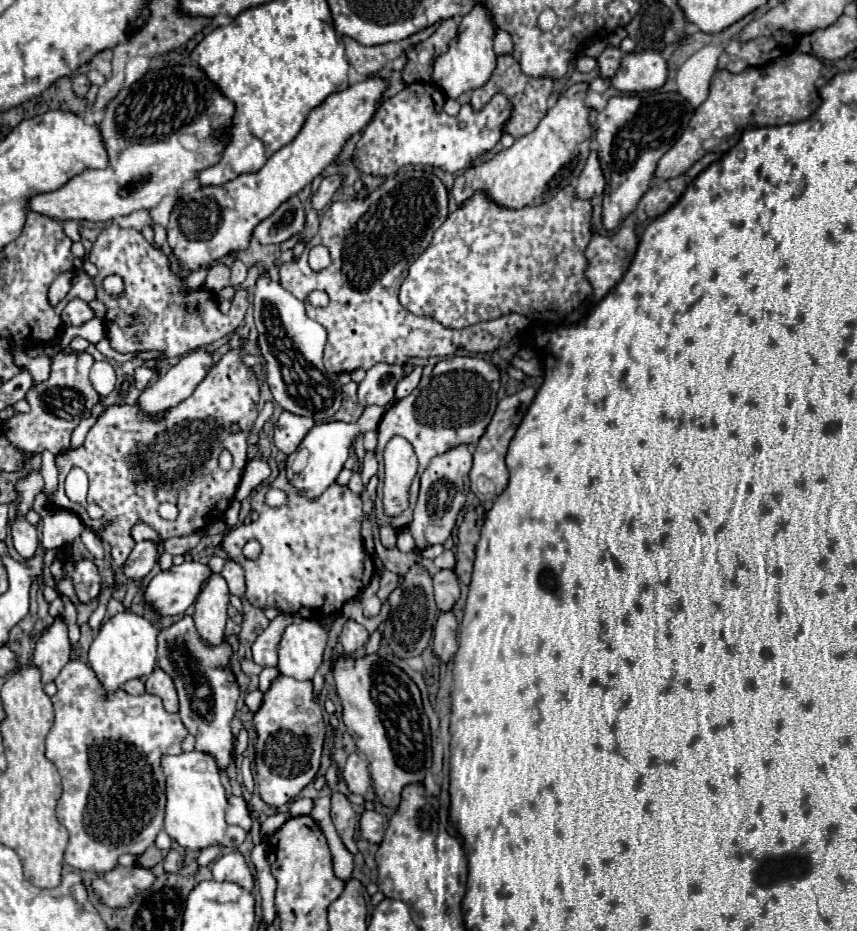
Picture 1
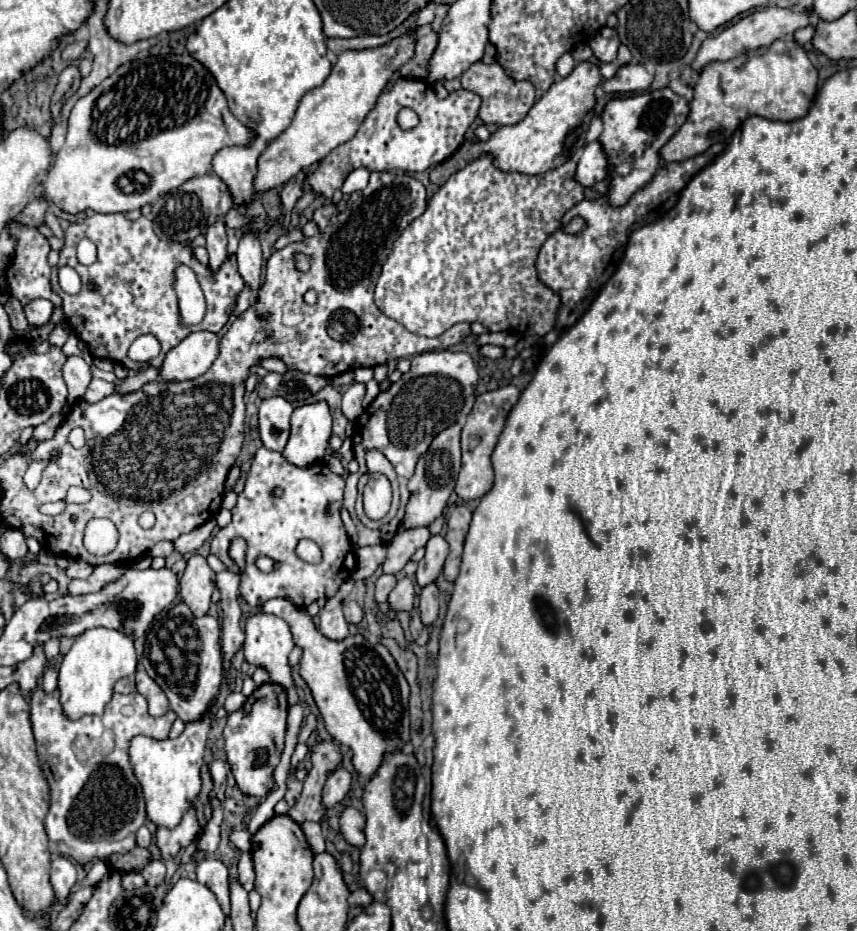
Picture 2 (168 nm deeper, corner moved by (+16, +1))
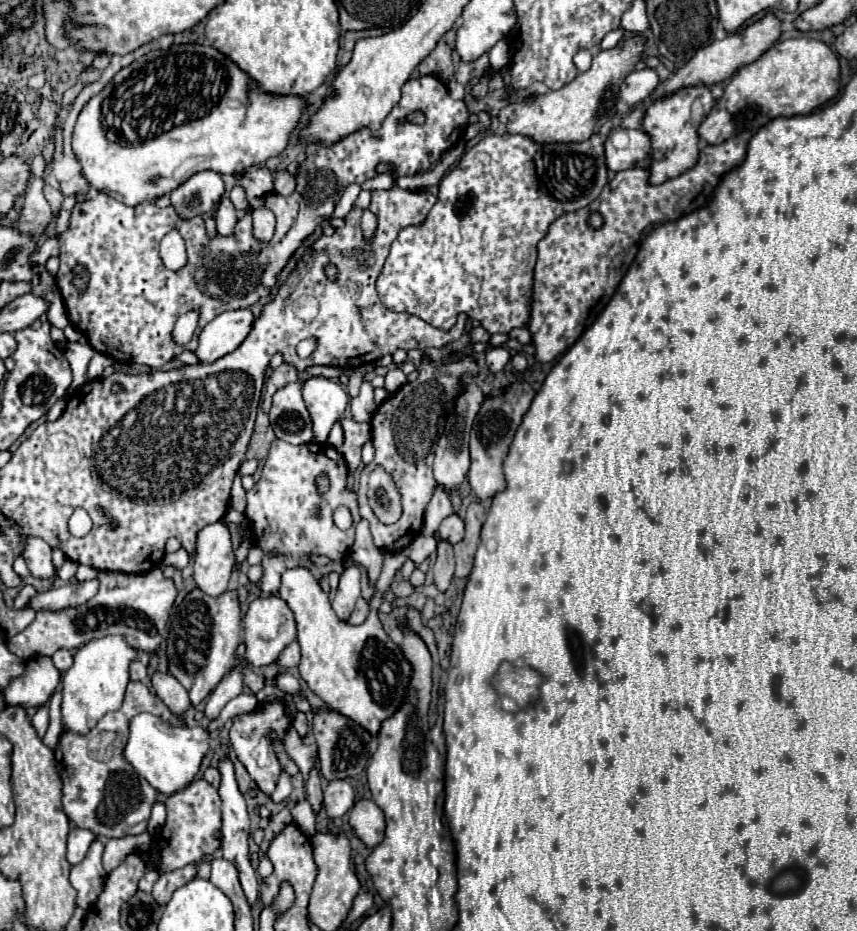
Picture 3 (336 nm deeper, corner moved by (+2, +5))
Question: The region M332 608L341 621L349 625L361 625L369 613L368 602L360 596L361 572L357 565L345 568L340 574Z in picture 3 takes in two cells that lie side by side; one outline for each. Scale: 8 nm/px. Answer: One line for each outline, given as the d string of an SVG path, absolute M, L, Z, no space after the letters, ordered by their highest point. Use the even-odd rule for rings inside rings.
M352 565L345 568L342 574L340 574L340 581L338 589L336 590L336 596L331 602L332 608L341 621L347 621L352 611L356 606L356 602L360 596L360 579L361 572L357 565Z
M358 598L354 611L352 611L350 617L347 618L347 621L345 621L345 623L348 623L352 626L361 625L363 621L366 620L366 616L368 616L368 613L368 602L366 602L363 598Z

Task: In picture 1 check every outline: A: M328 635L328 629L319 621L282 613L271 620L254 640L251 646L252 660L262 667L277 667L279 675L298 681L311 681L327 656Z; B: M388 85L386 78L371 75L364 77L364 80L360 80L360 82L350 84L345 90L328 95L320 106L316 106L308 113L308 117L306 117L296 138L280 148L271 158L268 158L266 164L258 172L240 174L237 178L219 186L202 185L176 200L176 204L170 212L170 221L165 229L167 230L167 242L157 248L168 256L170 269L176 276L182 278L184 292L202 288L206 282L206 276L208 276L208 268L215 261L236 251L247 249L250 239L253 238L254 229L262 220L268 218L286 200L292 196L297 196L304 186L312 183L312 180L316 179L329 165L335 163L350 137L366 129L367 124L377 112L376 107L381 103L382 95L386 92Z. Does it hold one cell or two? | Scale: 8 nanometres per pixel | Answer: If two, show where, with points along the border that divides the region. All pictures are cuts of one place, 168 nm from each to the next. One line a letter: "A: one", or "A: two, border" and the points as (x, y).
A: two, border (298, 620), (290, 623), (283, 630), (277, 641), (277, 666)
B: two, border (166, 243), (173, 251), (176, 259), (186, 268), (192, 270), (203, 266), (207, 268)

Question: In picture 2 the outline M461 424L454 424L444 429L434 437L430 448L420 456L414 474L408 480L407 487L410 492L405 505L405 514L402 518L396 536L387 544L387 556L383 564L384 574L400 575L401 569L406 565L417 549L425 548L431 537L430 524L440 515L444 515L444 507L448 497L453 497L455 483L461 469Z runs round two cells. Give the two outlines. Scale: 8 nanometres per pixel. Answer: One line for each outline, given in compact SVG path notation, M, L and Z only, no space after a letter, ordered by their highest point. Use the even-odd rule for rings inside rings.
M454 424L438 433L428 451L420 456L414 474L407 483L410 495L399 531L430 527L436 518L446 513L444 507L450 493L452 497L454 495L455 483L461 469L461 426Z
M429 527L409 529L407 531L397 530L396 536L392 538L392 541L389 541L387 544L387 556L385 564L383 564L384 574L392 574L394 576L400 575L401 569L406 565L412 555L416 552L417 549L425 548L425 545L428 544L428 541L431 537Z

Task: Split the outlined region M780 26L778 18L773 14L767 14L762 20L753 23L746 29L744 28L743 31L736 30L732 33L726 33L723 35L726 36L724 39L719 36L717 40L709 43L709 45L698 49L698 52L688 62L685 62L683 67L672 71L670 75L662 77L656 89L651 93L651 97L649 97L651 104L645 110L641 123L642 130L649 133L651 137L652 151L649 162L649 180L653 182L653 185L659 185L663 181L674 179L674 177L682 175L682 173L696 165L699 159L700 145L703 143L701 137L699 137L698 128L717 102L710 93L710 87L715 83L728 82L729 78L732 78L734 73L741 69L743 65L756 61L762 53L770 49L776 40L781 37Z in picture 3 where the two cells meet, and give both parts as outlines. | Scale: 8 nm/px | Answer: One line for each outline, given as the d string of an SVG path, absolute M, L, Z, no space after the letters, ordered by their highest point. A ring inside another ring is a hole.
M767 14L762 20L753 23L744 30L736 30L732 33L726 33L723 36L719 36L717 40L705 45L698 49L698 52L684 63L683 67L672 71L670 75L662 77L659 81L656 89L651 93L649 101L653 102L664 97L669 97L684 89L685 87L695 87L695 85L706 85L711 87L715 83L728 82L729 78L734 76L734 73L741 69L743 65L752 63L765 53L767 49L770 49L775 44L776 40L781 37L780 21L773 14Z
M706 85L685 87L669 97L651 102L645 110L641 127L651 137L649 180L653 182L653 185L659 185L663 181L682 175L698 162L700 145L703 143L699 137L698 128L717 102L710 92L710 88Z

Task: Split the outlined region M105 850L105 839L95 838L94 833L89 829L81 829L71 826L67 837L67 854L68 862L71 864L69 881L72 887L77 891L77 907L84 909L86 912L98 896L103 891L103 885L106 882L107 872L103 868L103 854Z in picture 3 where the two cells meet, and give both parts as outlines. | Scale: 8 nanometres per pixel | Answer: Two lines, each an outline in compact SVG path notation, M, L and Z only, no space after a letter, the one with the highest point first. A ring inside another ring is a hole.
M71 826L67 837L67 854L68 862L74 866L82 861L89 849L95 836L89 829L81 829Z
M95 838L85 857L78 864L71 866L69 881L77 891L77 907L86 912L103 891L107 872L103 868L105 839Z

